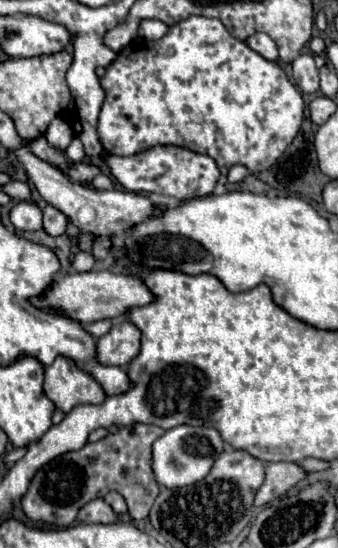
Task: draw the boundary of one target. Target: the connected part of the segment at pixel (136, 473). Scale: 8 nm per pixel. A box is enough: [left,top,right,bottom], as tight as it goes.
[22,424,164,528]

